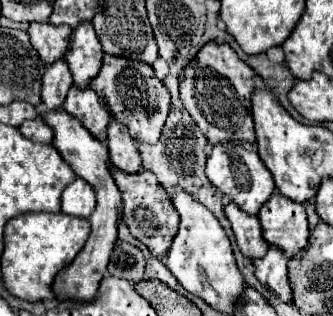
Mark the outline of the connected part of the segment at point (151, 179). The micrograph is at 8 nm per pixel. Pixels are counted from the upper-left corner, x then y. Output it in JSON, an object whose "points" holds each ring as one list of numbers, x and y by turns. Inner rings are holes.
{"points":[[110,164,110,172,112,172,116,186,122,192,122,204,124,204,122,220,126,222,130,234,134,238,138,238,142,244,146,244,156,258,162,258,176,234,176,228,178,228,178,212,172,206,166,190,160,186,156,176,148,170,142,170,136,174,126,174]]}

